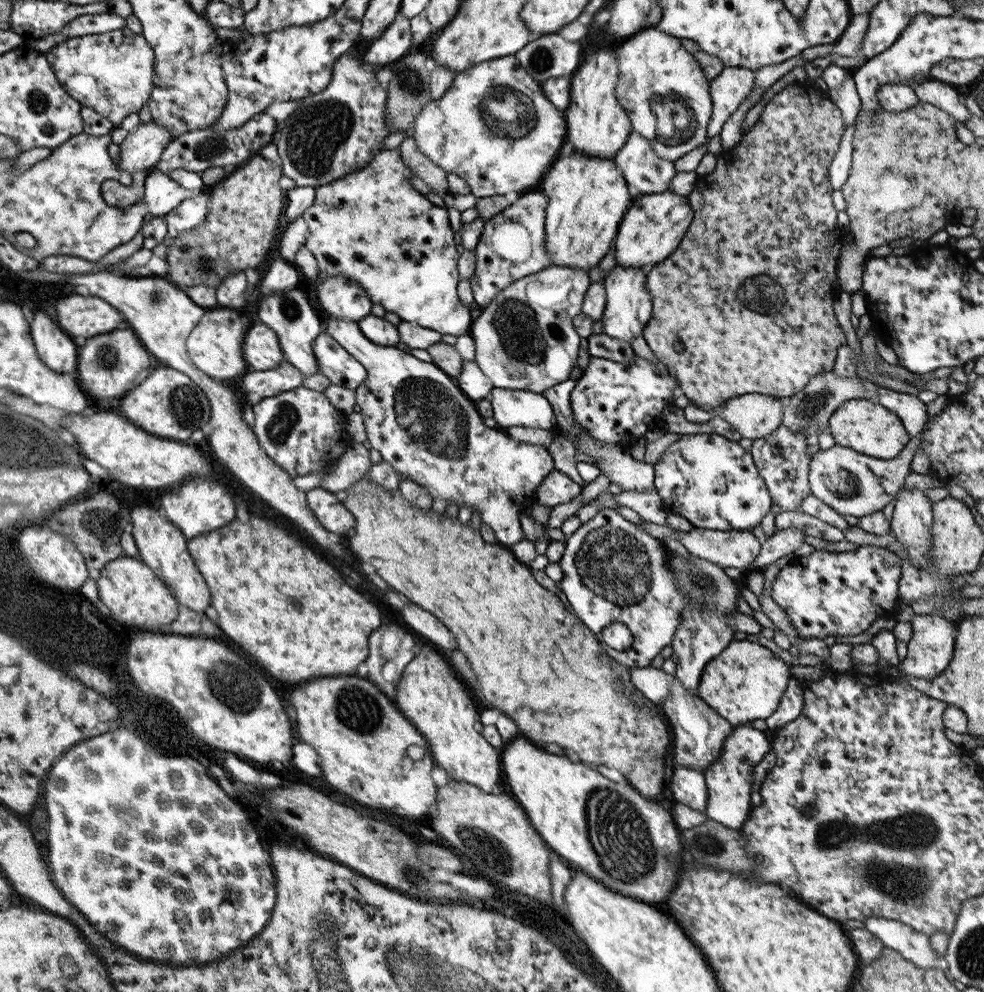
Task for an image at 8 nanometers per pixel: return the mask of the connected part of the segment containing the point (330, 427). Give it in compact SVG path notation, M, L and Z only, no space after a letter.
M298 387L263 398L252 410L259 445L292 478L326 468L326 462L337 459L353 443L346 431L346 414L334 408L323 392Z

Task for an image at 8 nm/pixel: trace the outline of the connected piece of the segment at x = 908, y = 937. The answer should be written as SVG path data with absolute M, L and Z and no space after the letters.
M871 916L864 920L866 930L882 941L883 946L899 952L906 960L920 968L940 968L940 960L930 947L930 935L918 932L897 920Z

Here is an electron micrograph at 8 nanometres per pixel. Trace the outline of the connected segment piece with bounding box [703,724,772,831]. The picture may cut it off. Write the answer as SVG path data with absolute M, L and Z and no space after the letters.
M748 724L734 726L732 732L723 742L720 756L703 772L708 789L708 800L705 813L708 818L722 823L734 830L742 830L754 807L751 801L751 790L754 781L753 768L772 748L772 742L766 739L766 730L751 728Z

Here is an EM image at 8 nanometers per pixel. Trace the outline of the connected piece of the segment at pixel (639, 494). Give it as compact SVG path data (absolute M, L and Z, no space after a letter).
M654 489L622 491L615 495L615 499L621 506L627 506L634 512L638 512L646 522L654 522L654 524L661 524L672 529L666 522L668 513L665 511L661 496Z

